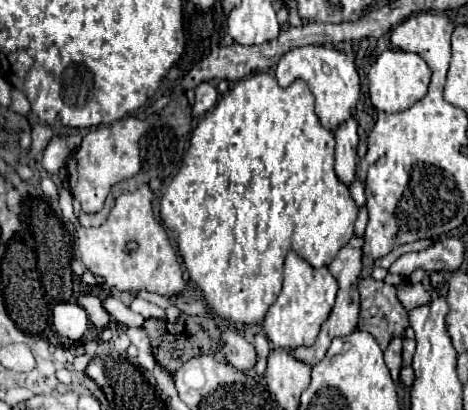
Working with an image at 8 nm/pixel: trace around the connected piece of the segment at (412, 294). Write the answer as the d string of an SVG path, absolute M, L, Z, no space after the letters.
M411 283L411 285L405 285L399 289L399 299L405 309L415 309L415 307L431 303L433 295L429 291L425 291L425 287L421 283L419 285Z

